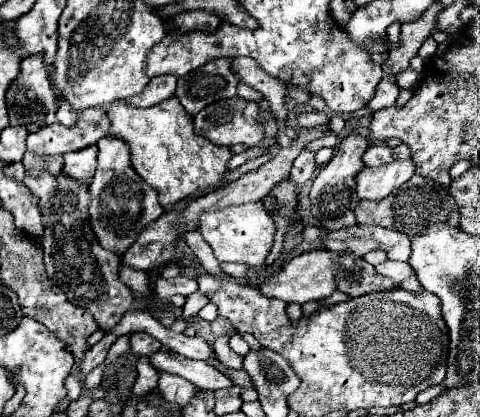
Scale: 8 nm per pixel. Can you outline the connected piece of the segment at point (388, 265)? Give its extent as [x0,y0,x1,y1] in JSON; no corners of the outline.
[376,260,414,284]

